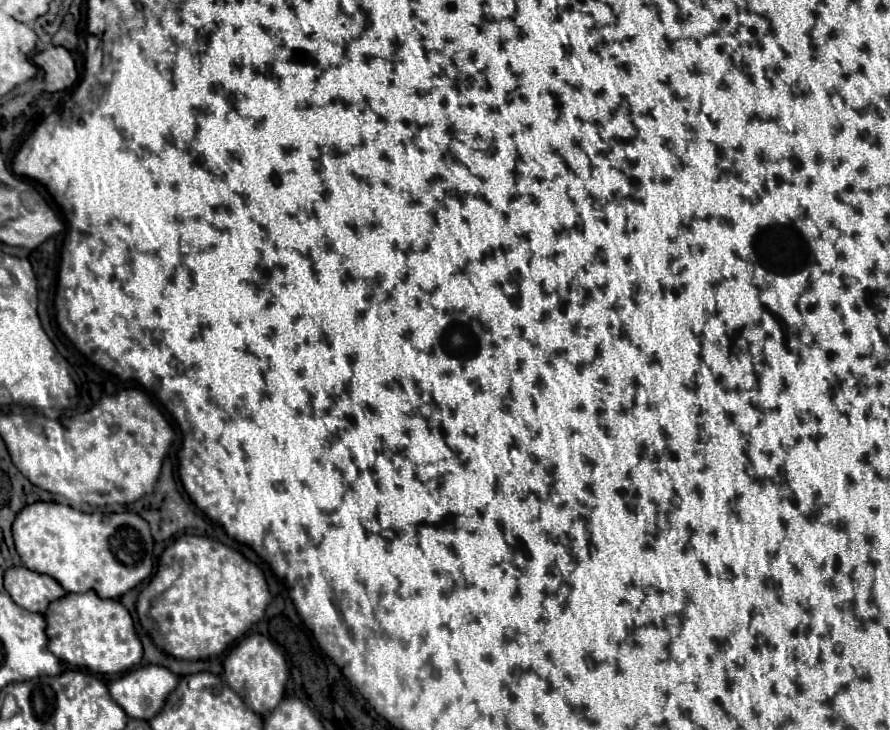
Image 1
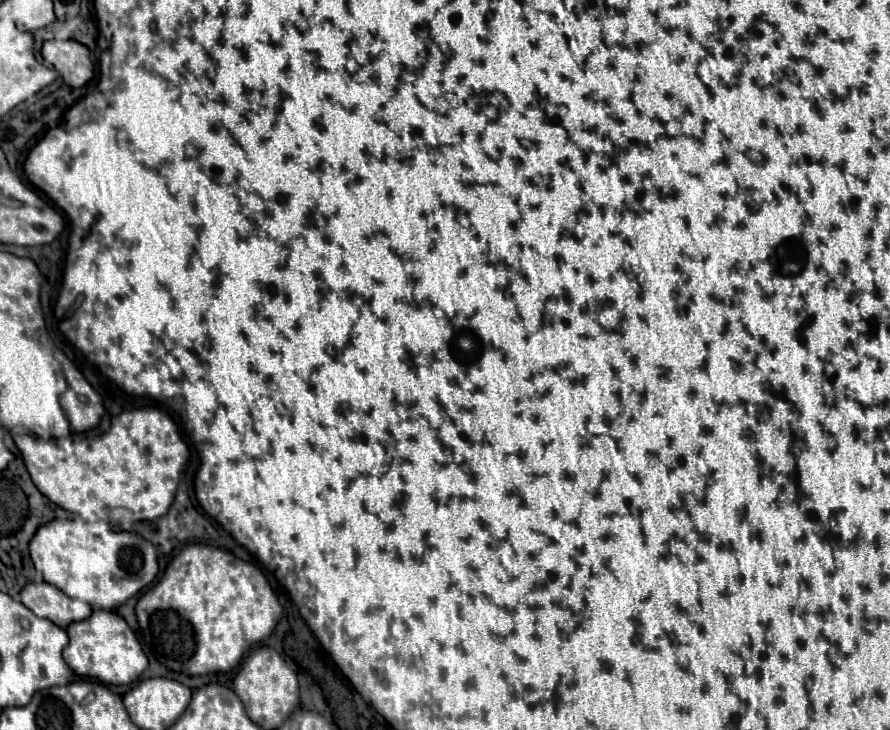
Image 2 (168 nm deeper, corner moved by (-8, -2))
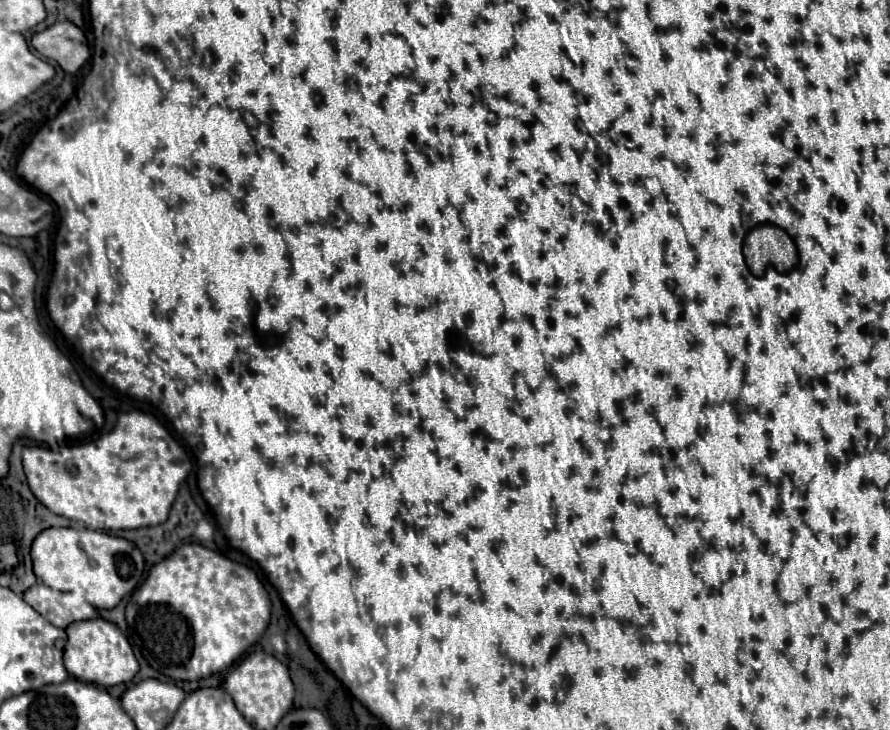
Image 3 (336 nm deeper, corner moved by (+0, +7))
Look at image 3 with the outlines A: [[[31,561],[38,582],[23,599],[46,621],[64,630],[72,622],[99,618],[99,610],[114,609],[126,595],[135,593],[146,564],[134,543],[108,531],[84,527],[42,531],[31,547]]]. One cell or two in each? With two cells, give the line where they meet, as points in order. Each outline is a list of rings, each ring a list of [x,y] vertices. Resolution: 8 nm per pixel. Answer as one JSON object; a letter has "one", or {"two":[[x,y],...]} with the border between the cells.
{"A":{"two":[[38,582],[41,581],[55,590],[80,594],[98,610]]}}

